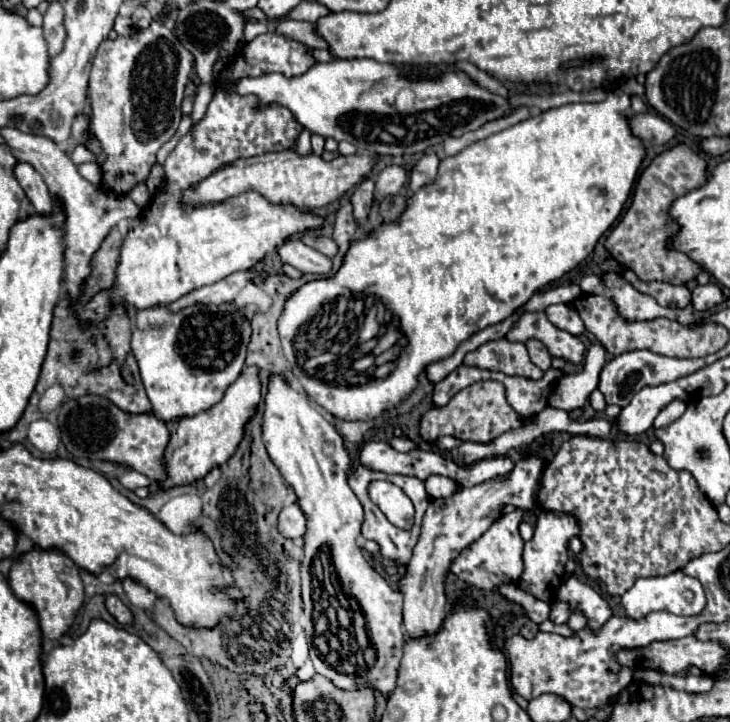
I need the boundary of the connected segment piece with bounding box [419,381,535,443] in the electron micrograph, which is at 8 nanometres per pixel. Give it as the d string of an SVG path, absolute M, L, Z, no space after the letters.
M479 381L479 383L473 383L465 389L461 389L457 395L453 395L445 407L431 407L429 411L425 411L419 421L419 435L427 443L435 443L443 435L453 435L459 439L487 443L487 441L493 441L495 437L503 435L509 429L523 427L529 421L535 421L535 417L531 417L531 419L521 417L507 403L505 387L499 381Z

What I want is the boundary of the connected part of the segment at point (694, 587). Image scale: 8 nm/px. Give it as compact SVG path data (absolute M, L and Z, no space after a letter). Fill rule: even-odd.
M677 571L677 573L669 573L665 577L637 579L635 585L621 597L621 605L627 613L627 617L631 617L631 619L641 619L651 611L669 611L673 615L699 615L705 607L705 593L703 593L703 587L697 579L685 575L683 571ZM683 589L691 589L695 593L695 599L685 601L685 597L681 595Z

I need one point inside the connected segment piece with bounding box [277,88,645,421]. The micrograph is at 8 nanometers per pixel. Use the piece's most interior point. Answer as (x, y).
(508, 214)

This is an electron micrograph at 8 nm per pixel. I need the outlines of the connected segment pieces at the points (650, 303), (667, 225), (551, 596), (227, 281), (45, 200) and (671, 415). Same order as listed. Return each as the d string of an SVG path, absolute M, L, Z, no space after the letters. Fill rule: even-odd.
M605 271L601 275L585 275L581 279L581 291L583 293L601 293L617 303L617 311L625 321L647 321L655 317L667 317L673 321L679 321L681 325L691 325L699 321L699 311L693 307L685 309L671 309L661 307L653 297L637 293L633 285L629 285L619 273Z
M679 143L659 153L639 175L629 209L625 211L617 227L611 229L605 241L605 249L609 251L609 255L621 265L635 271L641 281L667 281L673 285L691 283L701 273L701 265L689 261L685 253L669 245L679 229L677 221L669 217L669 209L677 197L693 189L699 189L701 185L705 185L705 181L707 181L707 163L699 157L699 153L693 147ZM661 211L663 211L663 221L661 221Z
M541 511L535 525L535 535L531 541L525 543L523 561L525 571L519 579L519 587L529 591L541 601L553 603L557 599L557 591L563 583L563 565L569 559L569 541L579 535L579 521L571 513L553 513Z
M237 271L231 273L229 277L213 283L213 285L205 285L201 289L195 289L187 295L183 295L181 299L173 301L167 305L167 309L171 313L177 313L177 309L183 309L185 305L209 305L209 303L227 303L233 301L233 297L253 279L257 277L257 273L253 271Z
M17 163L15 169L13 169L19 185L23 187L25 195L29 197L29 201L33 203L33 209L35 213L41 213L41 215L47 215L51 211L51 205L53 205L53 199L51 199L51 193L43 181L43 177L29 165L29 163Z
M671 401L655 419L655 425L657 427L665 427L665 425L671 425L677 417L681 417L681 413L685 411L685 401Z

